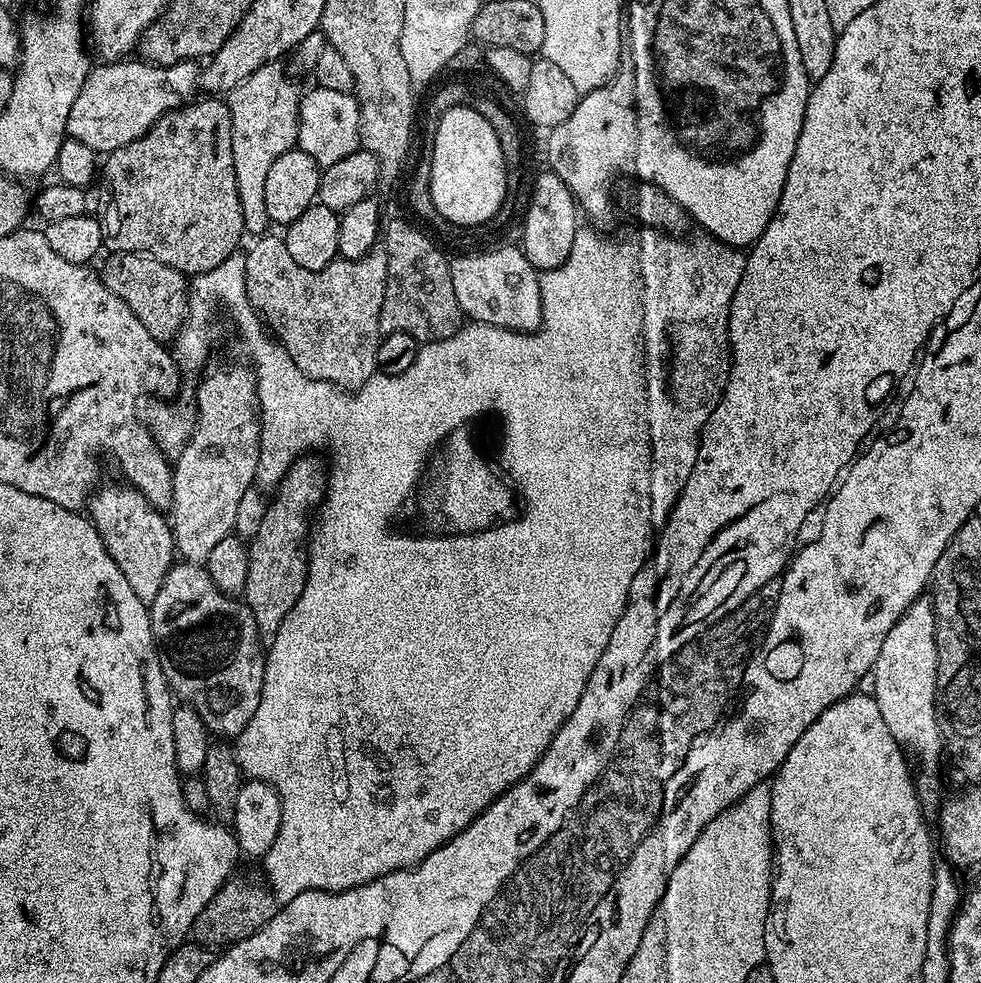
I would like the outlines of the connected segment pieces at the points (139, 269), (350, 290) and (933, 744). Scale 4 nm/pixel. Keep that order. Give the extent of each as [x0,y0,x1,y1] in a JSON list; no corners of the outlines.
[[102,252,190,342],[246,234,388,390],[871,598,946,814]]

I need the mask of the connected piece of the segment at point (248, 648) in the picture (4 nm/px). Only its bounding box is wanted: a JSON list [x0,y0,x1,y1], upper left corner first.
[150,562,266,737]

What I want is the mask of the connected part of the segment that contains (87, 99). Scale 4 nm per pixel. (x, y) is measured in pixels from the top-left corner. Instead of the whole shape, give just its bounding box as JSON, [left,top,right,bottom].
[67,58,201,154]

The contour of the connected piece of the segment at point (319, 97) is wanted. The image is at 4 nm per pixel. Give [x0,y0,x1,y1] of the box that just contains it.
[297,86,360,169]

